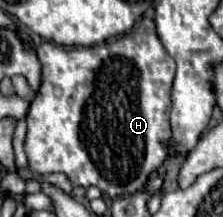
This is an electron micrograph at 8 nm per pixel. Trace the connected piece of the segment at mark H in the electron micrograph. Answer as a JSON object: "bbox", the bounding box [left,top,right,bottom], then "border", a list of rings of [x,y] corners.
{"bbox":[25,18,175,198],"border":[[[143,18],[135,30],[131,30],[129,34],[121,36],[119,40],[115,40],[111,44],[91,46],[91,48],[61,48],[61,46],[55,46],[51,42],[43,42],[37,48],[37,56],[39,56],[39,62],[43,66],[43,78],[41,78],[41,88],[39,88],[39,92],[37,92],[35,100],[31,102],[31,108],[27,112],[29,130],[27,130],[27,138],[25,138],[25,154],[29,160],[29,168],[37,174],[65,172],[73,184],[79,184],[83,188],[97,186],[101,192],[109,194],[111,198],[131,196],[137,190],[141,190],[143,184],[147,182],[149,174],[165,162],[165,158],[169,154],[169,140],[171,140],[169,112],[171,112],[171,84],[175,78],[175,60],[171,60],[171,56],[167,56],[167,50],[163,48],[159,36],[155,34],[153,18]]]}

